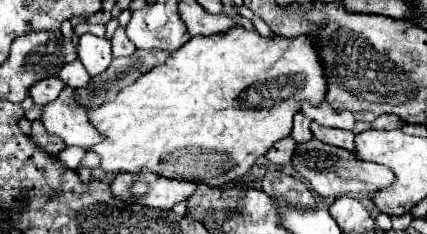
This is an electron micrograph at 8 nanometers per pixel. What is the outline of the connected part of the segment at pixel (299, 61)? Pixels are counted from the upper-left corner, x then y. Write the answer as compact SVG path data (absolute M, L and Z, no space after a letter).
M231 27L229 33L193 37L187 45L177 49L167 63L139 77L135 85L123 89L113 101L99 109L91 109L91 125L105 135L93 151L99 153L101 167L107 173L137 173L147 167L149 171L169 179L185 179L215 187L221 185L221 179L243 177L275 141L291 135L291 119L299 111L301 101L309 101L319 107L325 93L327 81L315 49L315 37L299 35L285 39L275 35L265 39L255 29L247 31L243 27Z

